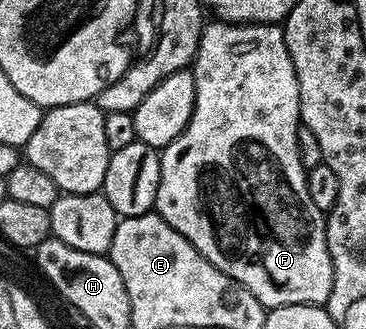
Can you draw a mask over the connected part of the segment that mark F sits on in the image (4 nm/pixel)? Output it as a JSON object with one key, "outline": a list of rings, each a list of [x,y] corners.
{"outline":[[[222,21],[208,22],[201,33],[199,52],[195,55],[193,70],[195,73],[195,104],[193,117],[189,117],[189,125],[174,139],[169,146],[162,148],[161,181],[157,185],[157,197],[154,210],[177,233],[181,233],[203,256],[221,273],[233,277],[265,308],[281,305],[301,305],[308,303],[314,307],[326,304],[329,293],[333,289],[333,261],[327,244],[327,221],[325,212],[313,205],[313,197],[309,197],[307,184],[308,168],[303,166],[299,155],[299,90],[297,89],[297,73],[293,69],[293,61],[289,57],[289,49],[285,45],[283,28],[278,23],[224,23]]]}

